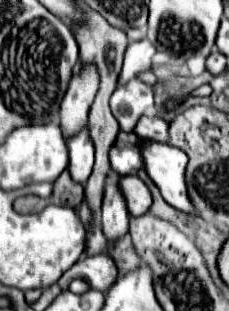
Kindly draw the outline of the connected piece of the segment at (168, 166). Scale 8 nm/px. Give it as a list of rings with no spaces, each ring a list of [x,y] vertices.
[[[142,140],[140,148],[144,158],[144,170],[158,186],[162,198],[178,210],[194,212],[184,182],[188,156],[170,144],[154,144],[152,140]]]

